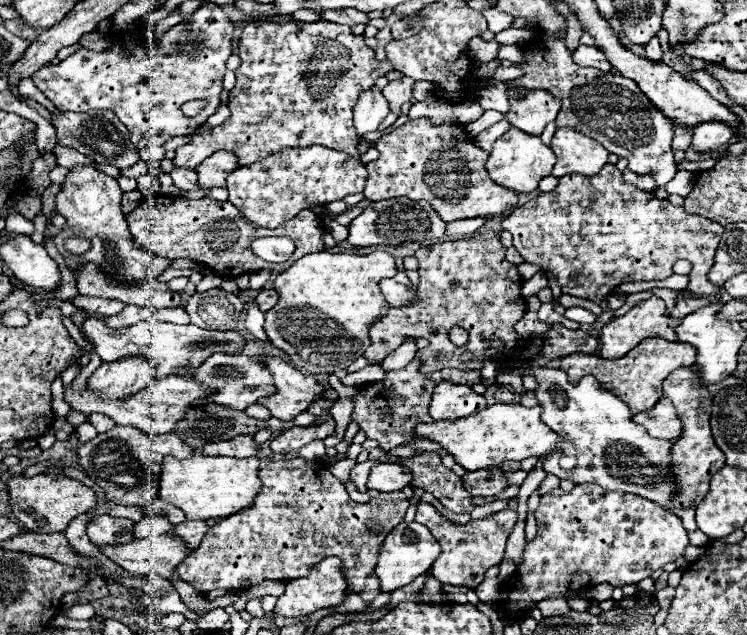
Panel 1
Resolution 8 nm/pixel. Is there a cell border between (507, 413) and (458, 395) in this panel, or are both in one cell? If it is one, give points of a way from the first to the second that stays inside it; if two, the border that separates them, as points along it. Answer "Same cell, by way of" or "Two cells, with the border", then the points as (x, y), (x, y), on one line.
Two cells, with the border (435, 421), (458, 420), (459, 418), (476, 414), (487, 406)

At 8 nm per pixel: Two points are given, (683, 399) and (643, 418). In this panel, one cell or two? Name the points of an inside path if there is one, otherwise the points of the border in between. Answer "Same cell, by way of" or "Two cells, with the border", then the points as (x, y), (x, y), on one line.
Two cells, with the border (664, 395), (668, 396), (675, 405), (679, 420), (681, 420), (683, 425), (682, 436), (673, 443)

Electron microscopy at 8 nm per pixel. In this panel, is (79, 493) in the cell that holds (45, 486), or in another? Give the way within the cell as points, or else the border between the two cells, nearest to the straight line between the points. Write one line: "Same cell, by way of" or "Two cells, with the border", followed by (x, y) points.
Same cell, by way of (62, 496), (78, 491)

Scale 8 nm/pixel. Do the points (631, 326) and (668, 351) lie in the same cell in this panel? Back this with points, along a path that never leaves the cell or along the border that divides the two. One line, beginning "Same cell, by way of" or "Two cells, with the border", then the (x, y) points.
Two cells, with the border (597, 354), (603, 358), (614, 360), (626, 356), (635, 346), (638, 346), (647, 338), (664, 338), (671, 342), (678, 341)

